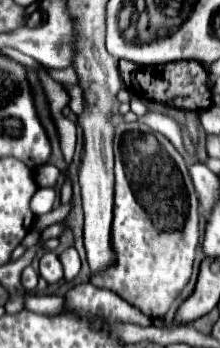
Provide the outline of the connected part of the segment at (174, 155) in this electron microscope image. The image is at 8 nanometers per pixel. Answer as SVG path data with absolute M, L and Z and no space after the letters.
M120 121L114 131L114 223L112 223L112 245L118 263L106 275L92 275L90 283L106 287L138 307L146 317L164 317L172 303L178 299L182 289L188 285L192 275L192 263L200 239L200 201L188 173L184 157L178 149L160 133L152 133L146 125L134 121Z

